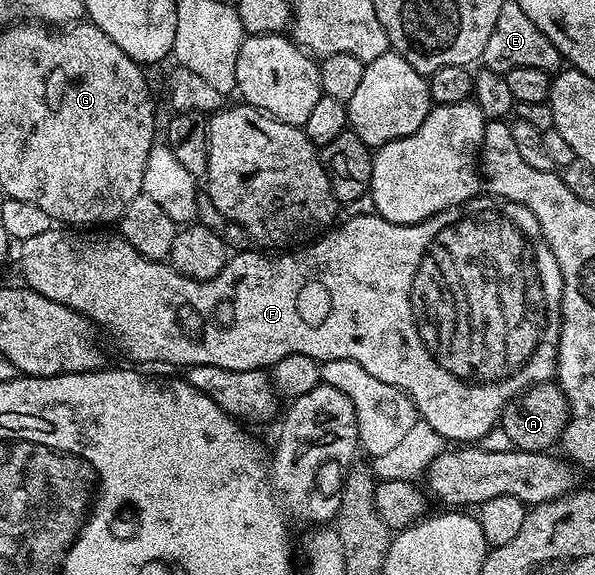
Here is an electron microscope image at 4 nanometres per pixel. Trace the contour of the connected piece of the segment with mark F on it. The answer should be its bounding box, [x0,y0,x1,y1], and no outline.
[18,205,563,443]

